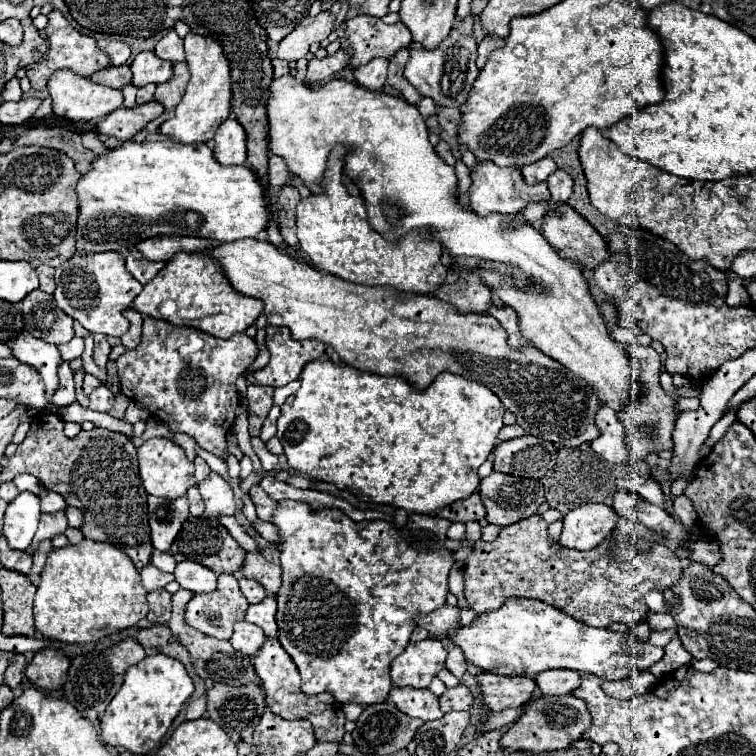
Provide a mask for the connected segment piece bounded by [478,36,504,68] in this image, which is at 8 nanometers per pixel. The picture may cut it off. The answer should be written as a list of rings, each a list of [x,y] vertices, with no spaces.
[[[486,36],[480,44],[478,44],[478,68],[482,68],[488,60],[488,54],[496,48],[502,48],[504,46],[504,40],[498,38],[498,36]]]

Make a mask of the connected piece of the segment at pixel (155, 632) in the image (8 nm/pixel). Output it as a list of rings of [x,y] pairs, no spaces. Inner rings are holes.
[[[156,624],[156,626],[150,626],[150,628],[144,628],[138,632],[138,642],[148,648],[148,650],[154,650],[154,648],[162,648],[168,644],[170,640],[170,630],[162,624]]]

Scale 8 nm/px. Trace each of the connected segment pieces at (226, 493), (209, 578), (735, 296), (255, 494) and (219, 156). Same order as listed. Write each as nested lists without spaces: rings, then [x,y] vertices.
[[[210,472],[198,484],[198,490],[200,490],[202,500],[206,504],[204,516],[222,516],[222,514],[234,514],[236,512],[234,492],[220,474]]]
[[[180,562],[174,570],[174,578],[176,582],[194,592],[194,594],[204,594],[204,592],[212,592],[216,588],[216,574],[210,572],[206,566],[196,564],[196,562]]]
[[[730,280],[728,282],[728,294],[726,294],[726,304],[728,306],[750,306],[752,304],[752,298],[748,296],[746,288],[742,282],[736,282],[736,280]]]
[[[254,484],[250,490],[248,490],[248,494],[250,494],[250,498],[252,498],[252,502],[254,502],[254,506],[256,506],[256,514],[258,514],[258,518],[260,520],[270,520],[270,516],[274,514],[274,508],[276,508],[276,502],[258,486],[258,484]]]
[[[228,118],[216,130],[212,138],[214,158],[224,166],[240,166],[246,164],[246,134],[238,120]]]

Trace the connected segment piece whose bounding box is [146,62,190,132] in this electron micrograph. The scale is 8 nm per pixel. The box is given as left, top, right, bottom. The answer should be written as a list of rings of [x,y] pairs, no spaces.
[[[174,62],[172,66],[174,66],[174,76],[172,76],[172,80],[168,80],[166,84],[160,84],[160,86],[156,88],[156,100],[158,100],[160,104],[164,104],[166,110],[164,110],[164,114],[162,114],[160,118],[152,120],[152,122],[146,126],[148,132],[158,132],[158,130],[160,130],[160,124],[162,124],[166,118],[172,118],[172,116],[174,116],[174,110],[176,110],[180,98],[184,96],[186,84],[188,84],[188,80],[190,80],[190,72],[188,72],[186,62]]]

